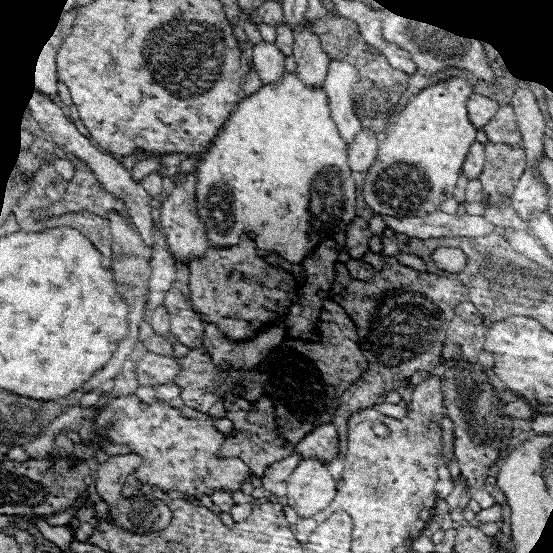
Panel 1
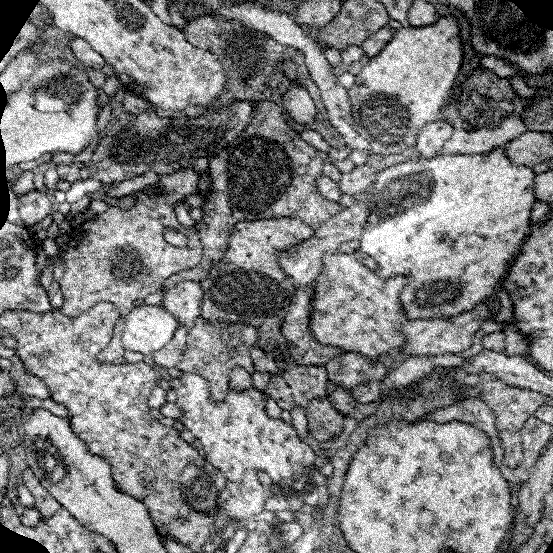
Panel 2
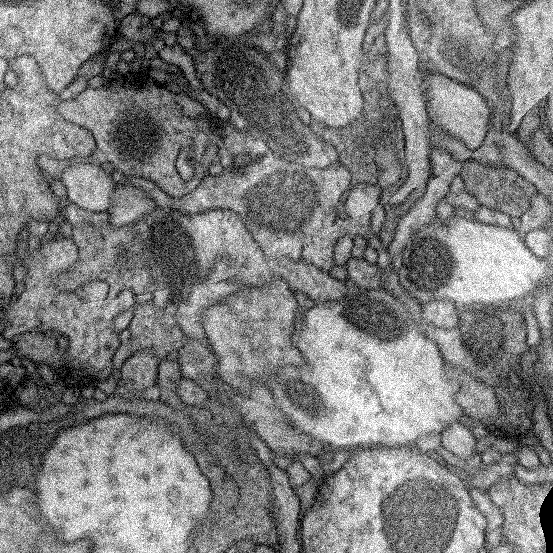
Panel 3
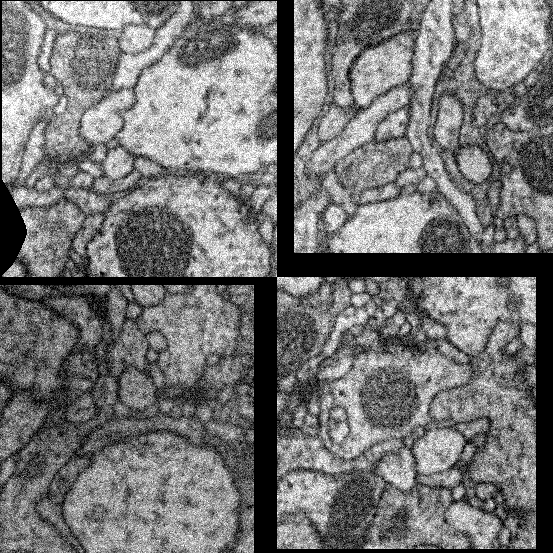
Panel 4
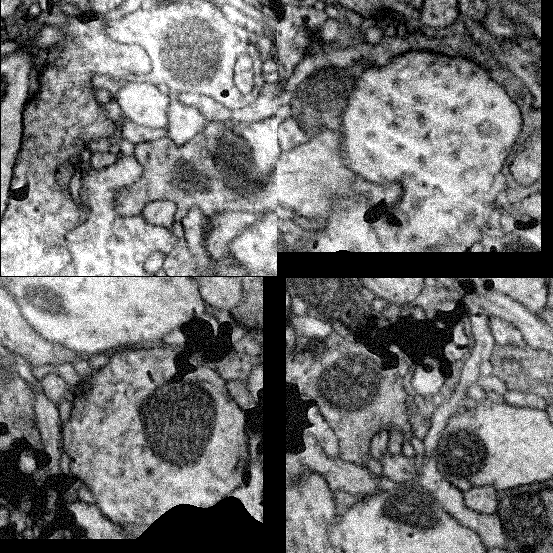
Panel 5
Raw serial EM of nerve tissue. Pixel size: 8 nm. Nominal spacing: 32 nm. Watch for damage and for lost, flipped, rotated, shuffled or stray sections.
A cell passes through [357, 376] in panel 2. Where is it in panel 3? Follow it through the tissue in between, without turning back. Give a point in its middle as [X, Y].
[196, 360]

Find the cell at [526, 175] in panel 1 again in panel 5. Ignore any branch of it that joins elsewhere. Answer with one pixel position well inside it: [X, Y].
[503, 333]

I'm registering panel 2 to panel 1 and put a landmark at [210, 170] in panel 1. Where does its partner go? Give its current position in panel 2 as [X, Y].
[482, 284]

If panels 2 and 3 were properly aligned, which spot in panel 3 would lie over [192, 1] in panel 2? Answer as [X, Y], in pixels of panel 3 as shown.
[396, 57]

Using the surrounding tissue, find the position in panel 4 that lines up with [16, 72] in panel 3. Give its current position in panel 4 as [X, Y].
[511, 338]

